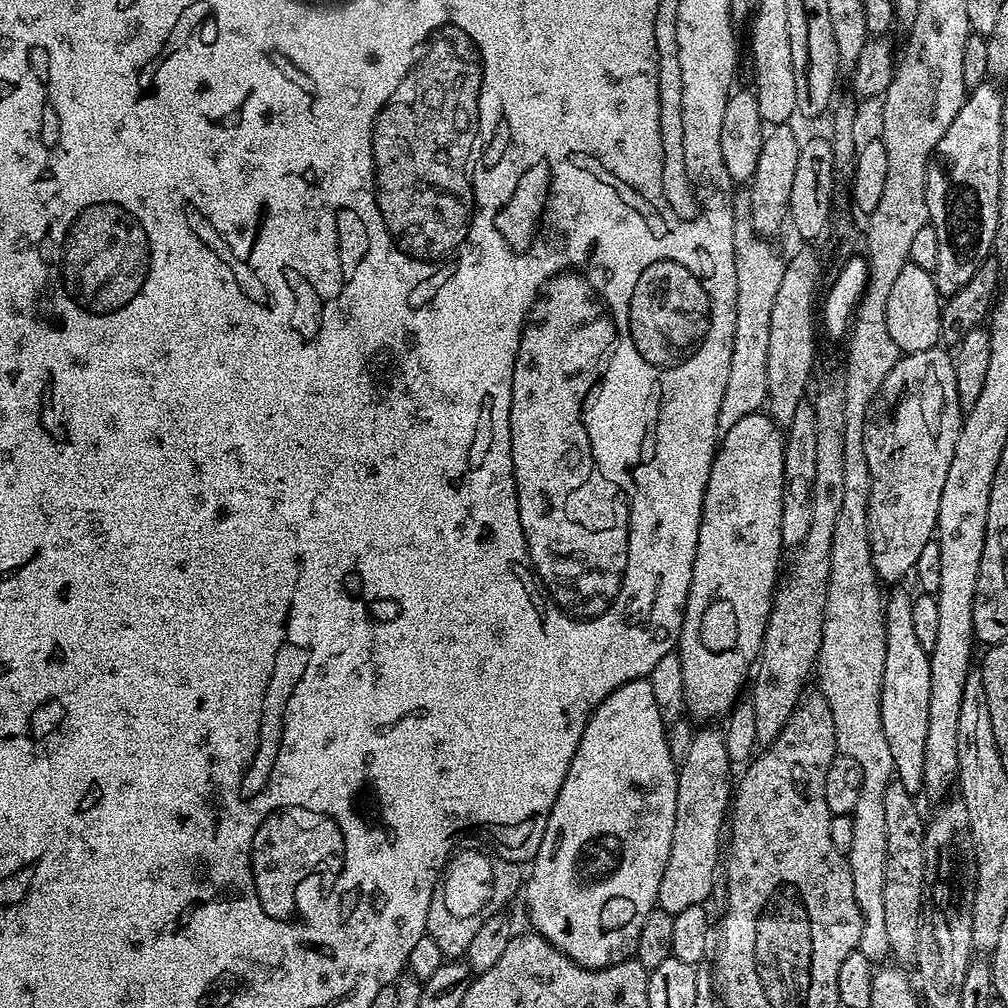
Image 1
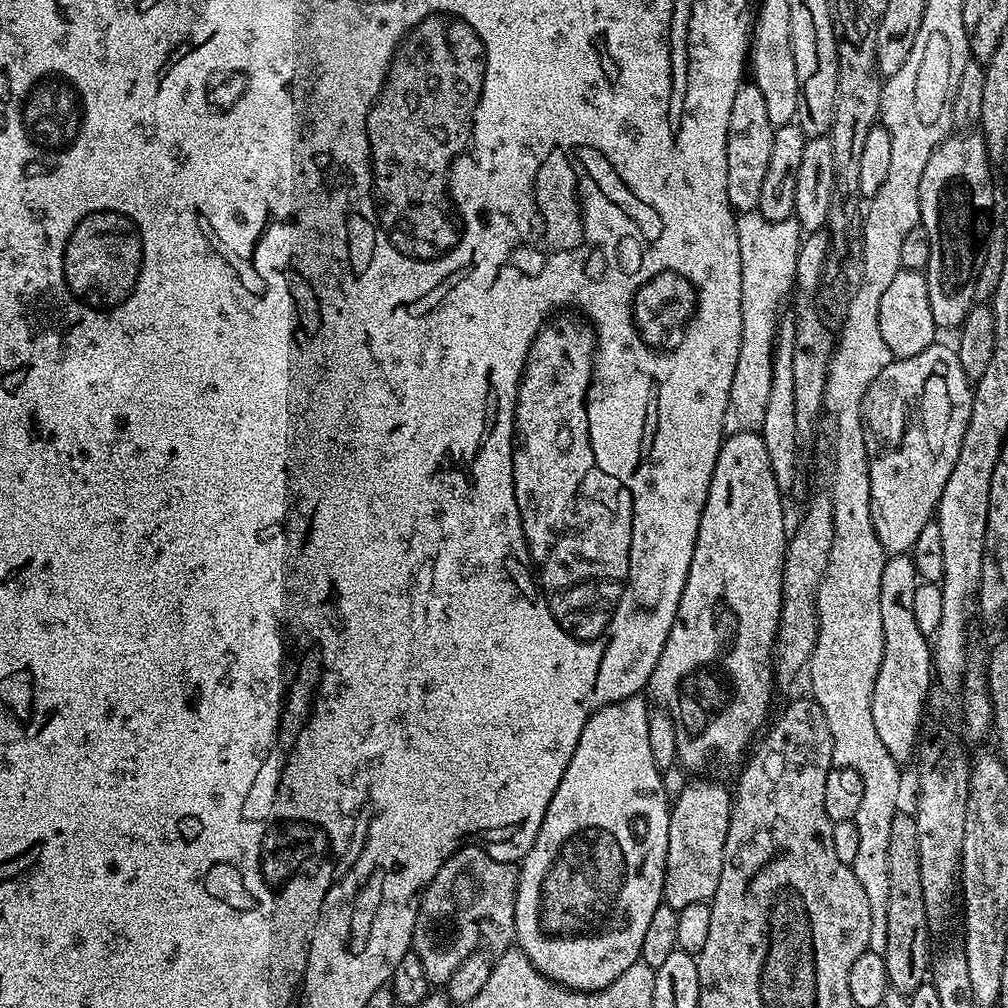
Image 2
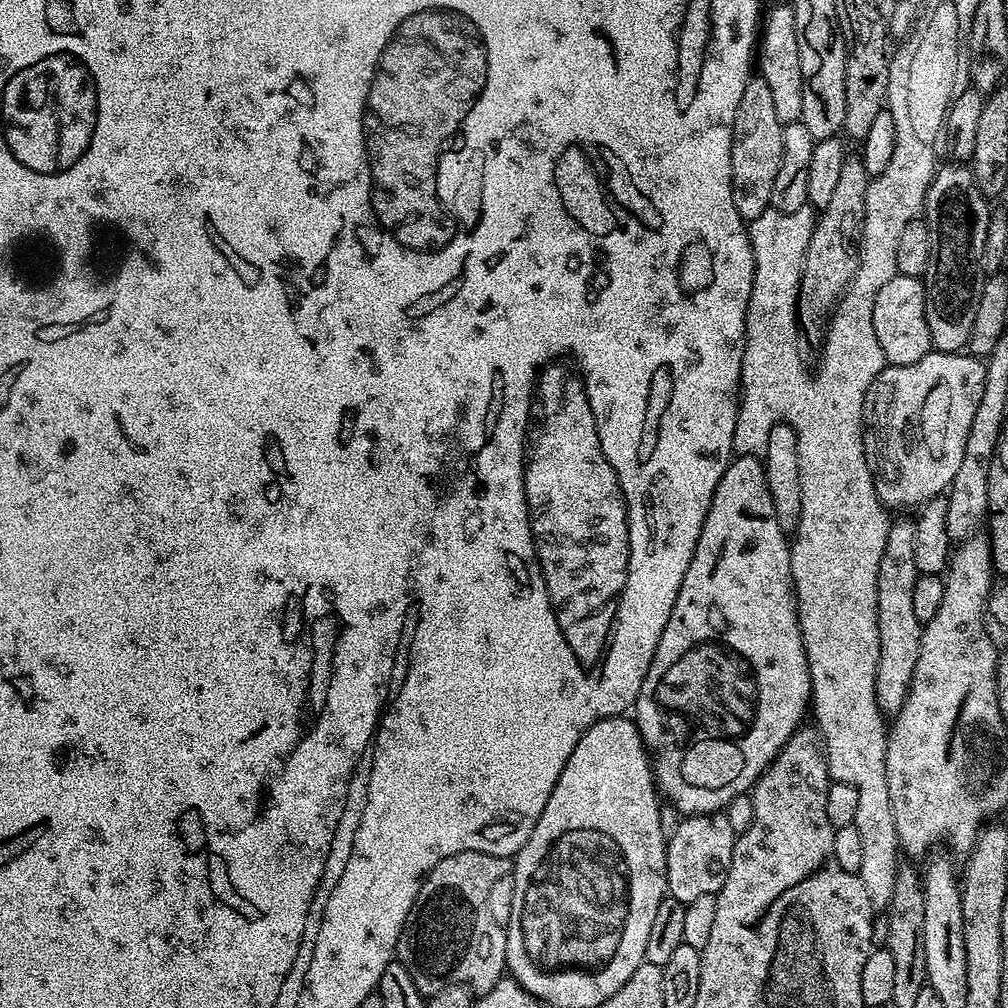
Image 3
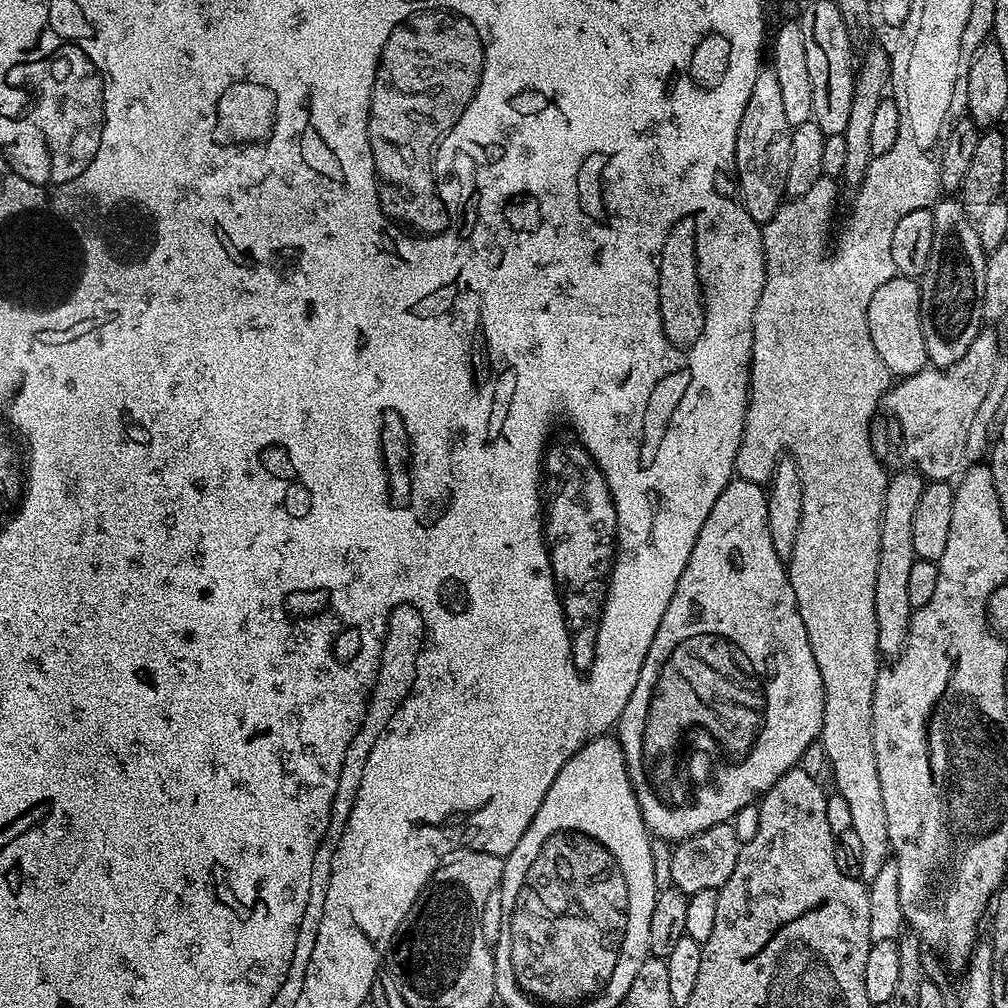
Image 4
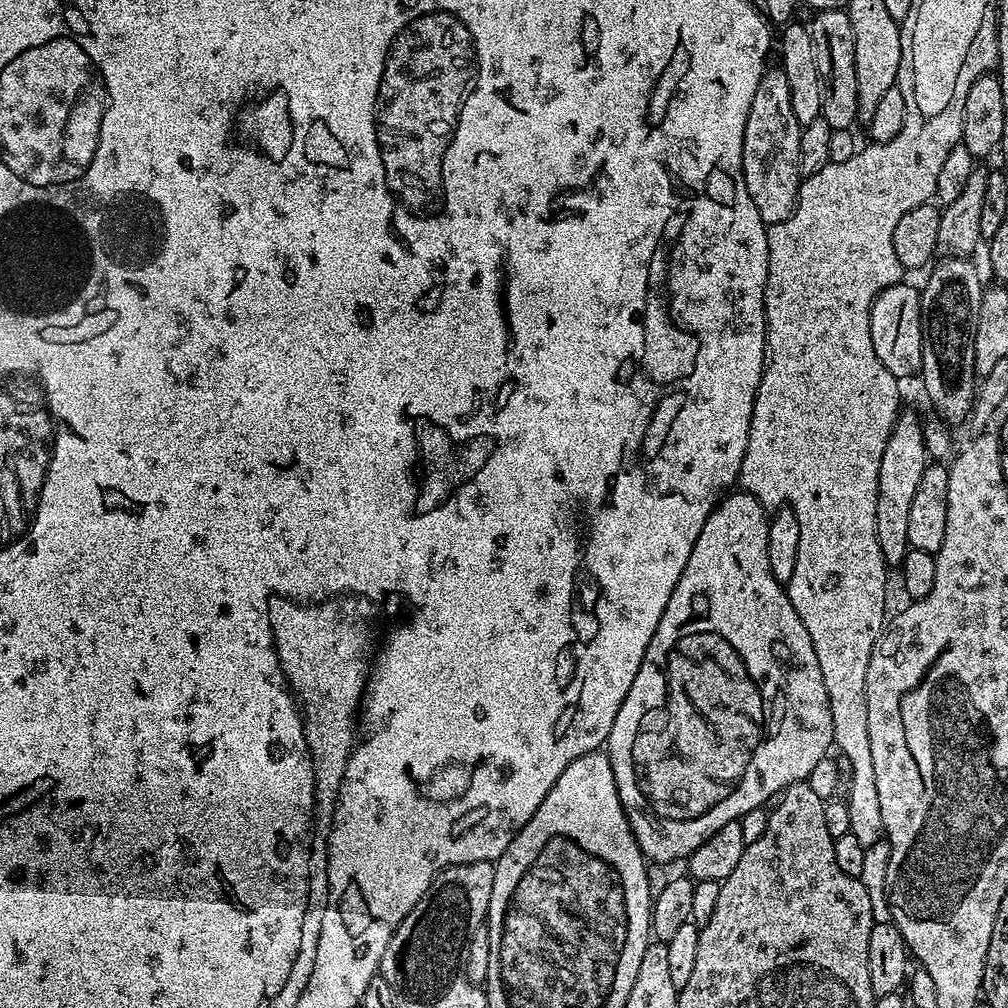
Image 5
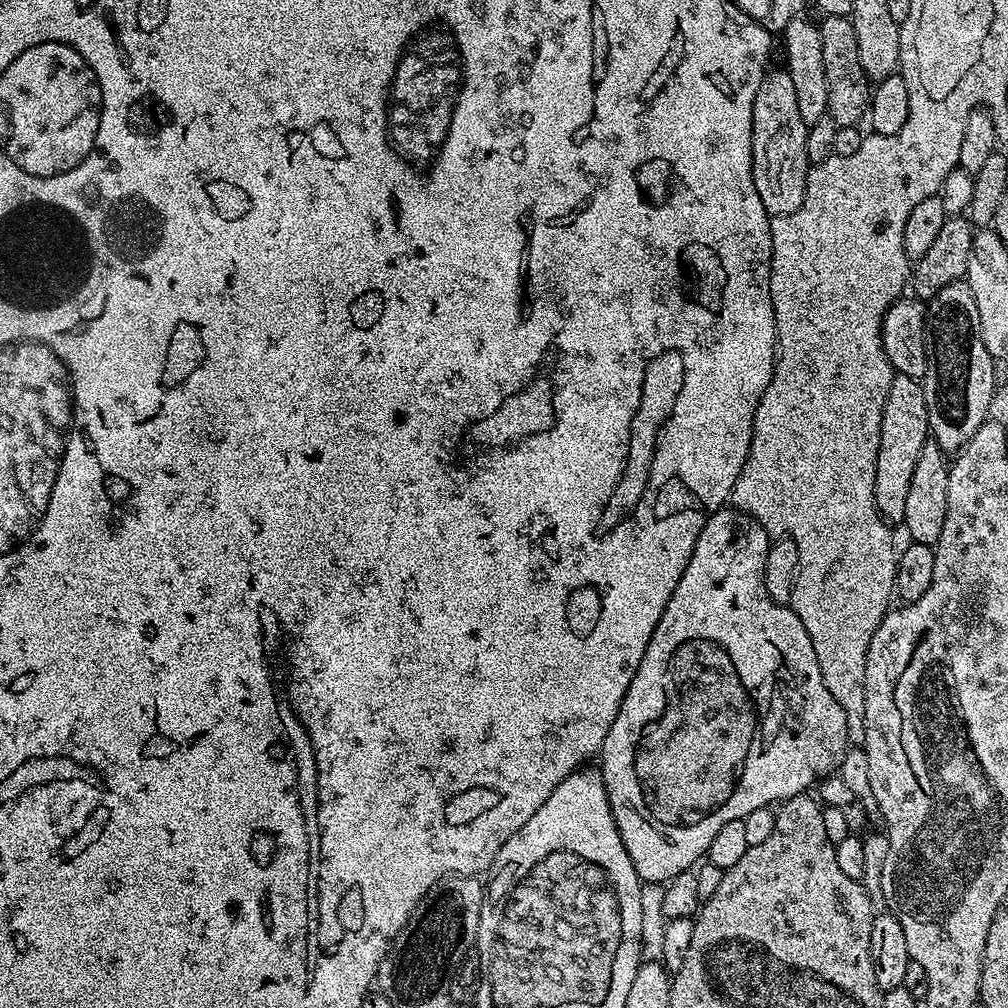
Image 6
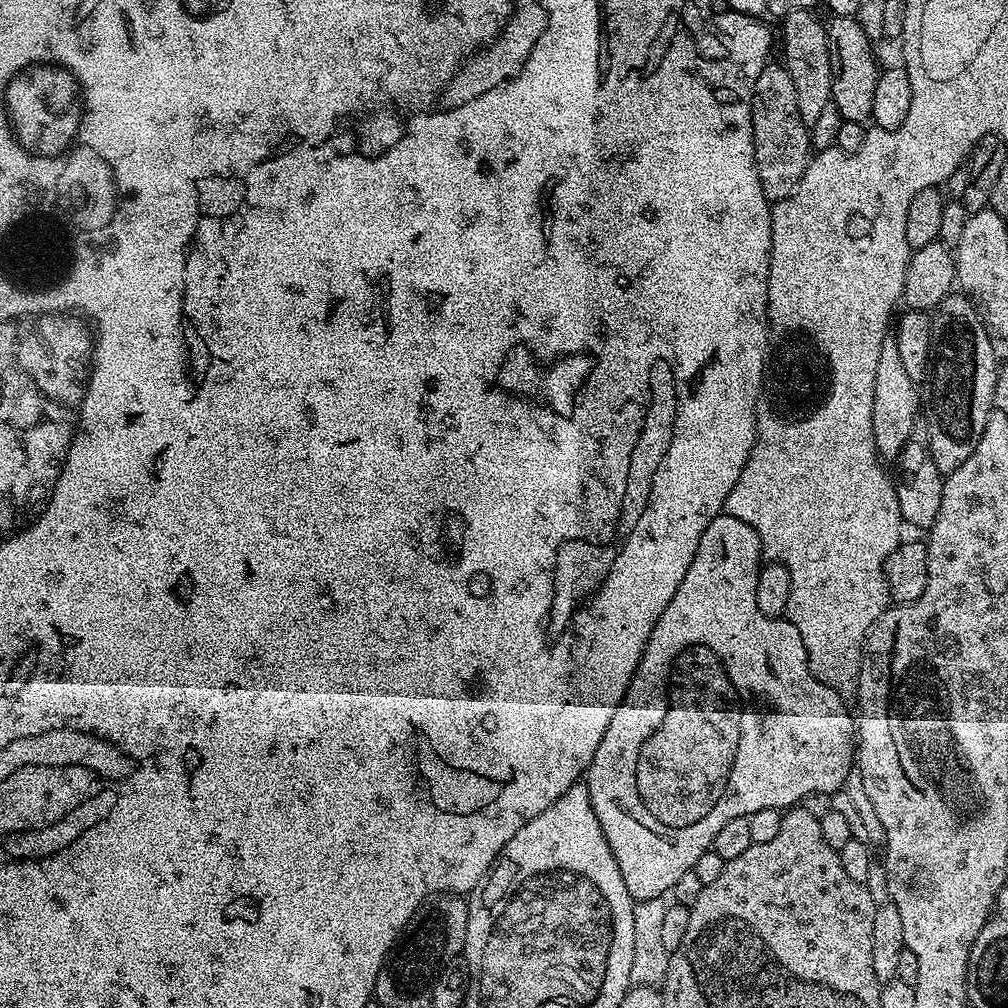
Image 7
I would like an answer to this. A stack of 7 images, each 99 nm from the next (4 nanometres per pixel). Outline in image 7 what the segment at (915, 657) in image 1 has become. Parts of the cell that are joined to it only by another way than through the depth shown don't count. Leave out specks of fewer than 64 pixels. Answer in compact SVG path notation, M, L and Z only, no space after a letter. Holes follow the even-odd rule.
M889 334L882 342L882 355L878 357L878 374L874 374L874 442L881 461L899 461L902 446L910 438L918 422L916 415L922 412L922 392L918 381L906 374L902 357L898 355L898 342L895 335Z

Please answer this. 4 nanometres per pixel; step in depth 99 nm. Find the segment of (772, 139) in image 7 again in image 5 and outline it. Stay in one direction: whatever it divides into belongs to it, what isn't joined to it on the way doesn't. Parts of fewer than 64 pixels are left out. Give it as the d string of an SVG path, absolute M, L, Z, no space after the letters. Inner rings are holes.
M769 67L754 90L754 102L750 102L750 114L746 118L746 130L742 142L742 170L746 190L758 206L758 214L765 226L771 226L790 218L800 196L800 129L794 118L794 106L790 103L790 82L786 82L783 67Z

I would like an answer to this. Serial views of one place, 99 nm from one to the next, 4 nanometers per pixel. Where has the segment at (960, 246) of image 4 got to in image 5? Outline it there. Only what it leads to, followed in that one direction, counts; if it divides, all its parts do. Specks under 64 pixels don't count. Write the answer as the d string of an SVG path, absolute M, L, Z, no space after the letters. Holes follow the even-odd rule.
M953 256L941 261L940 265L937 263L927 273L928 281L920 288L922 310L920 372L922 377L924 376L928 400L941 416L937 417L949 425L964 424L972 415L973 401L977 396L978 373L974 362L974 334L985 285L980 284L980 272L971 264L973 262L971 259Z

